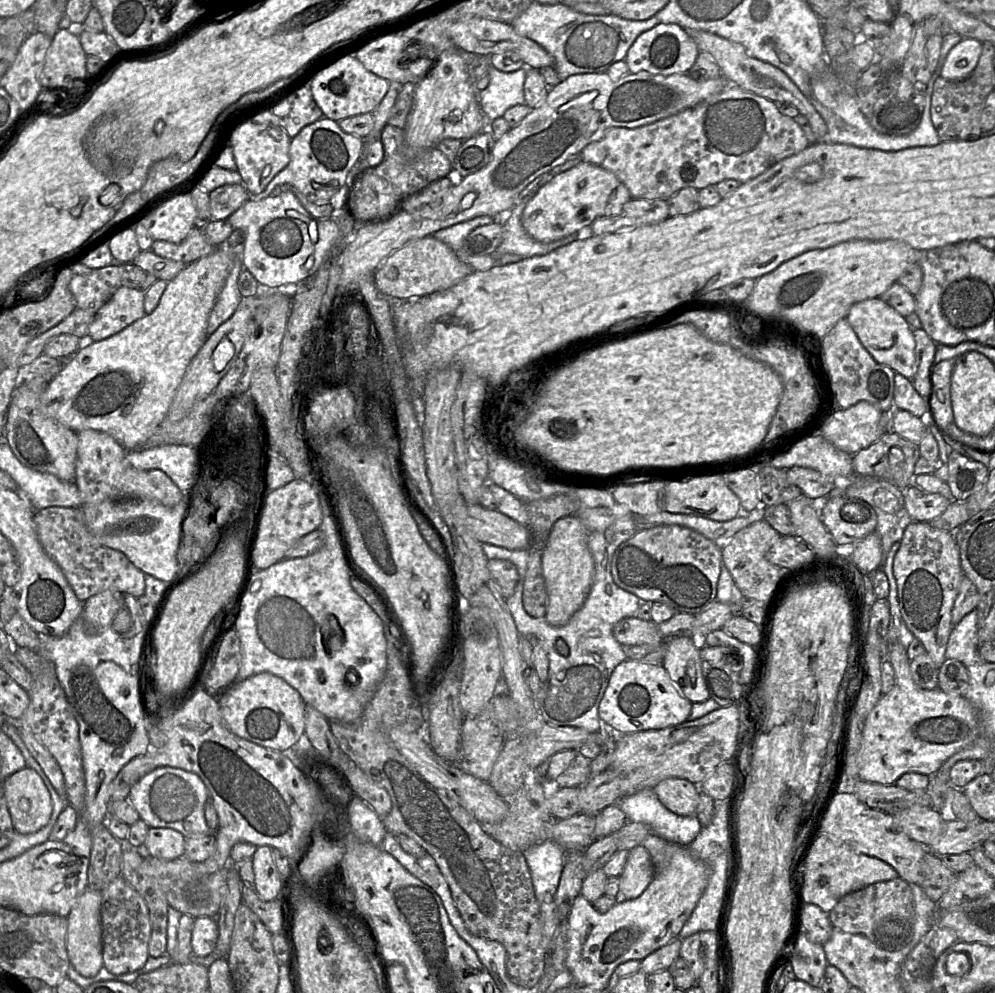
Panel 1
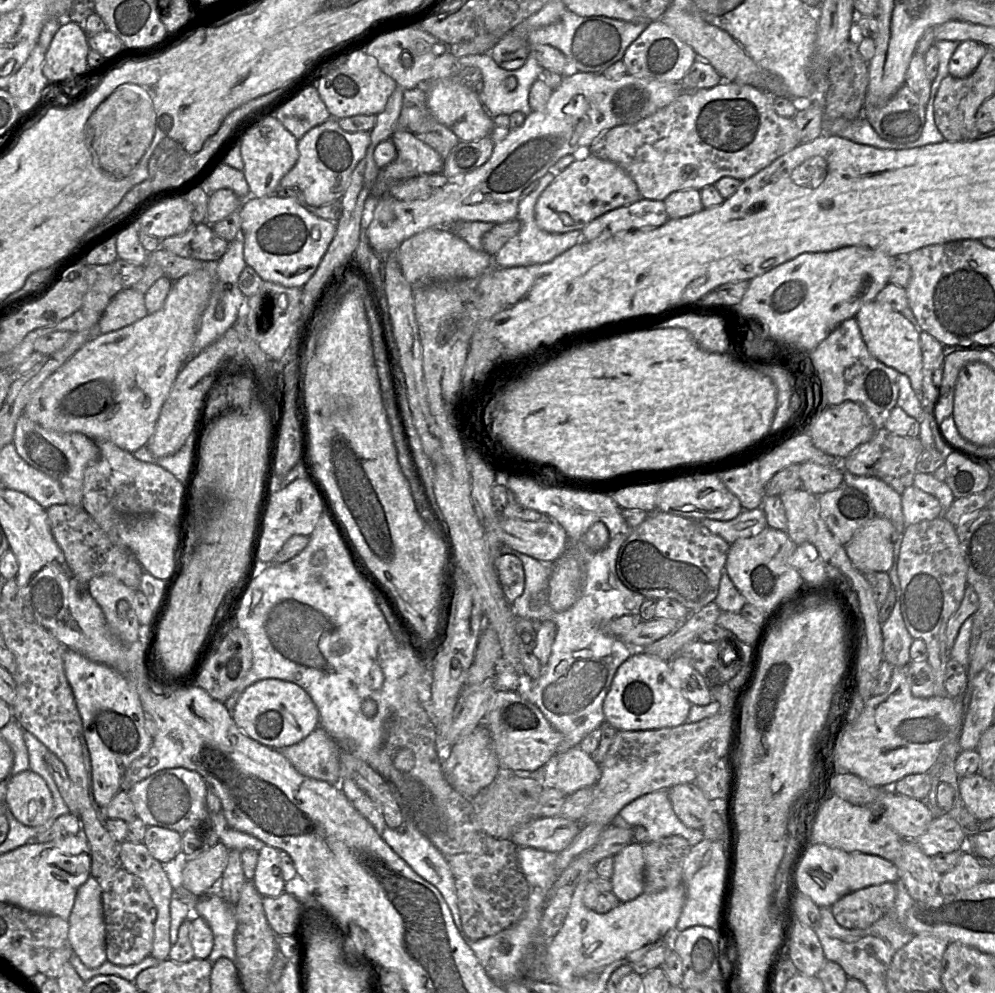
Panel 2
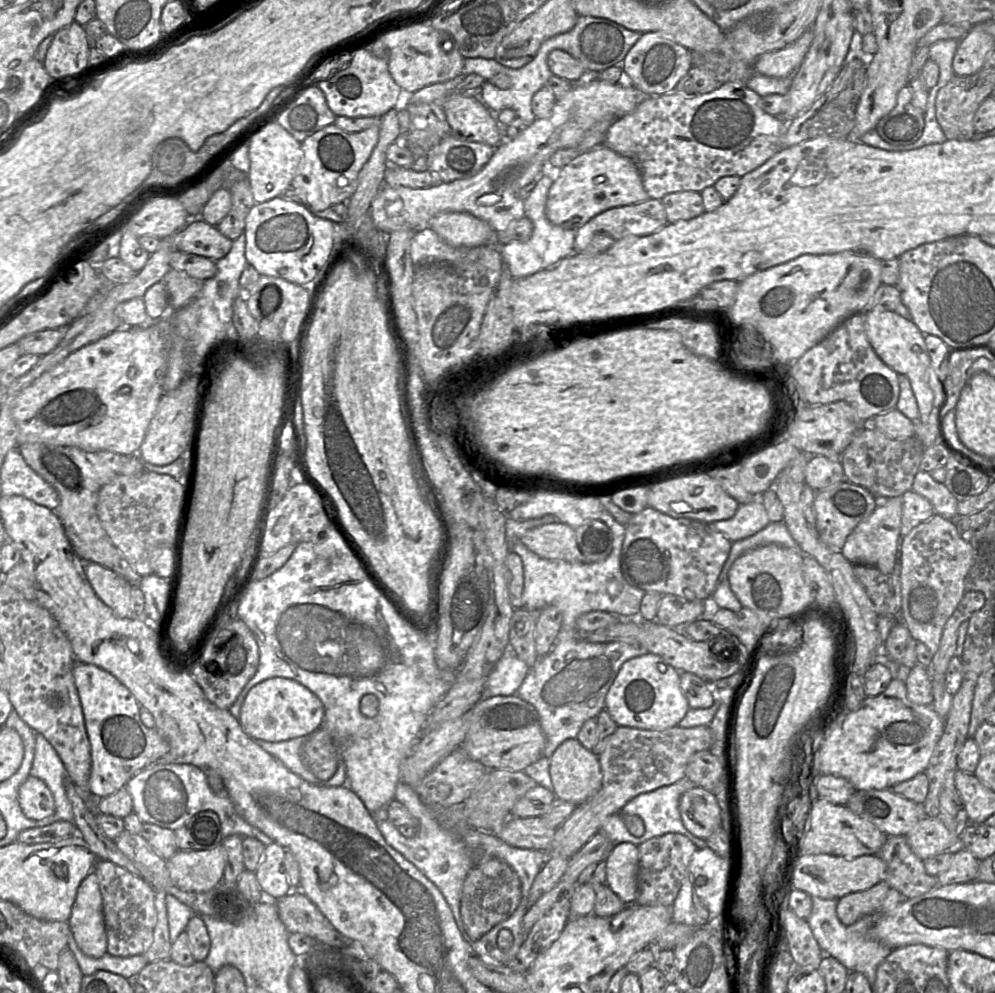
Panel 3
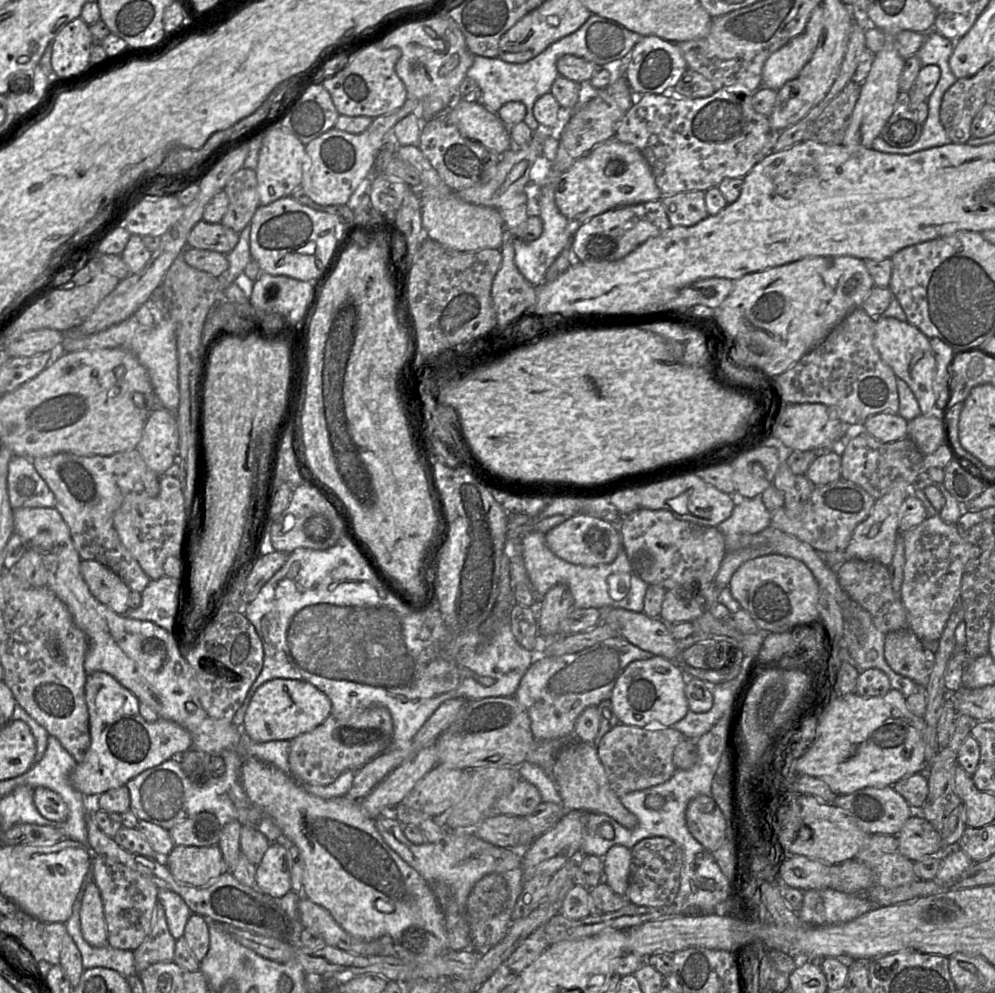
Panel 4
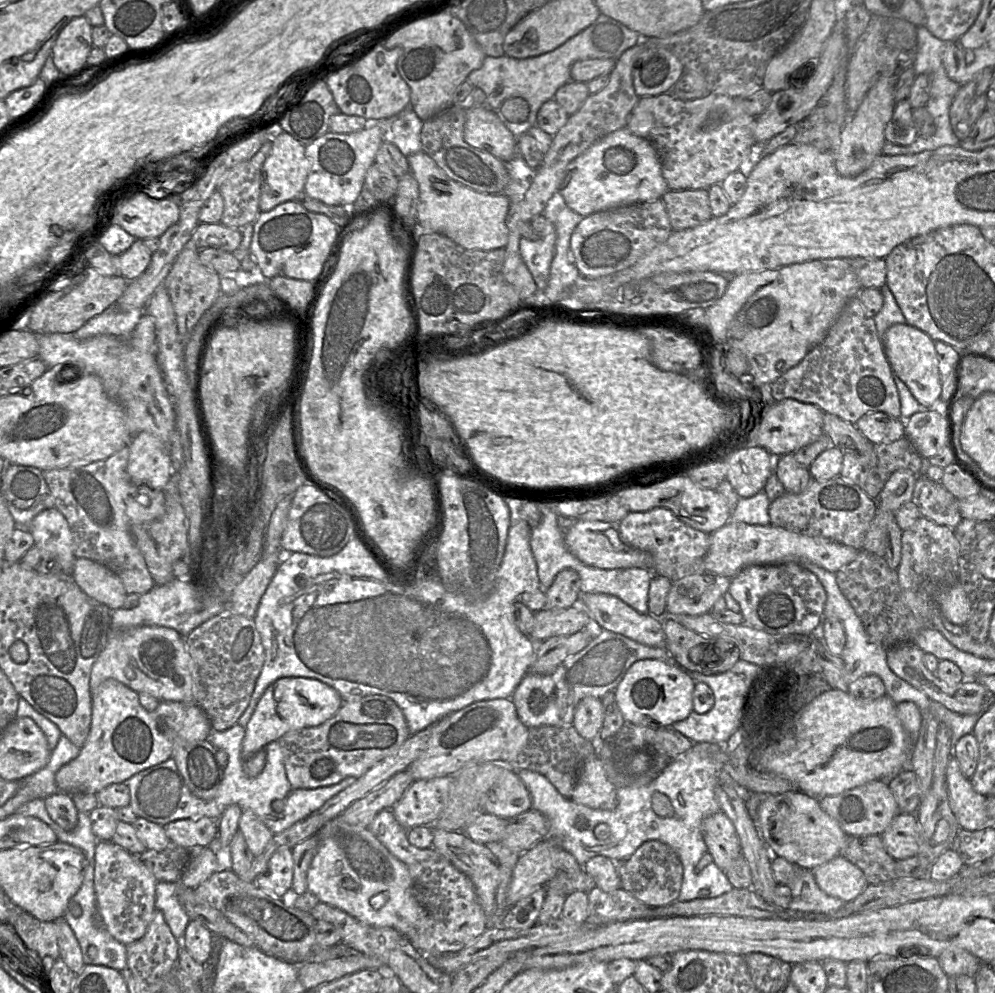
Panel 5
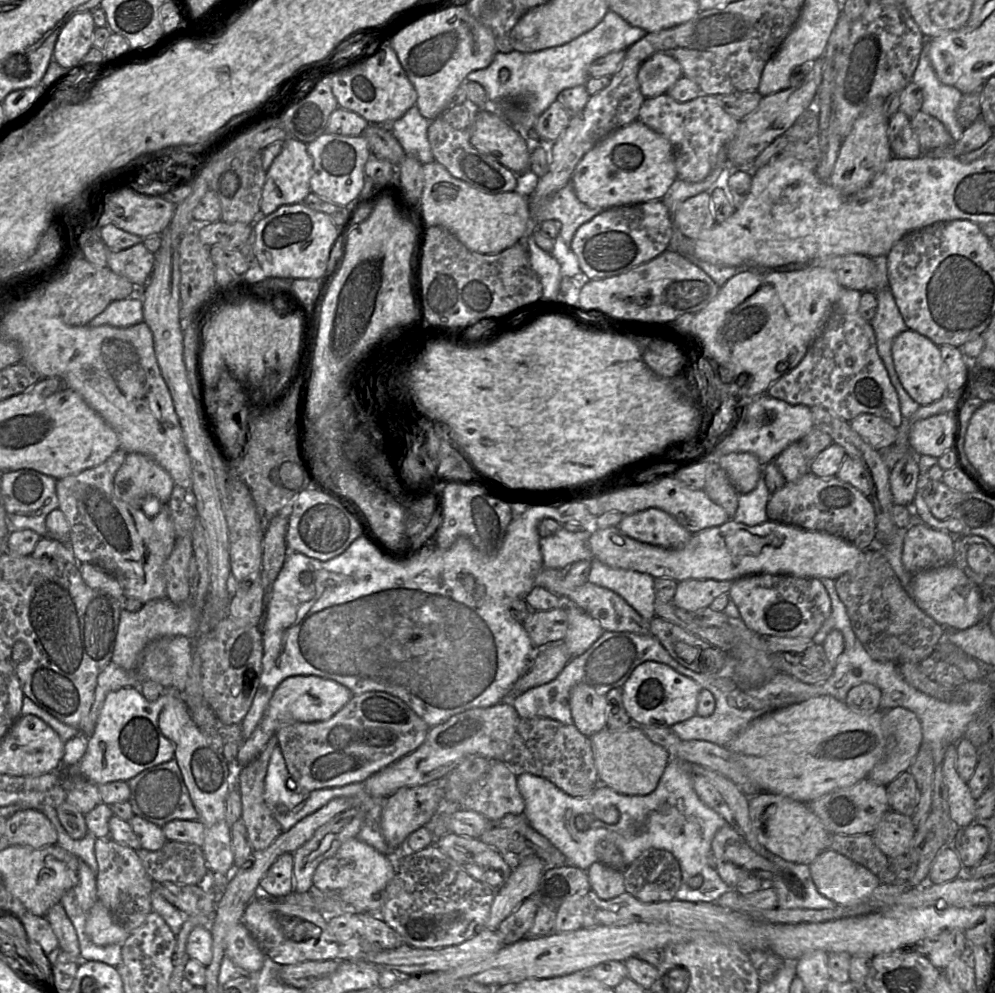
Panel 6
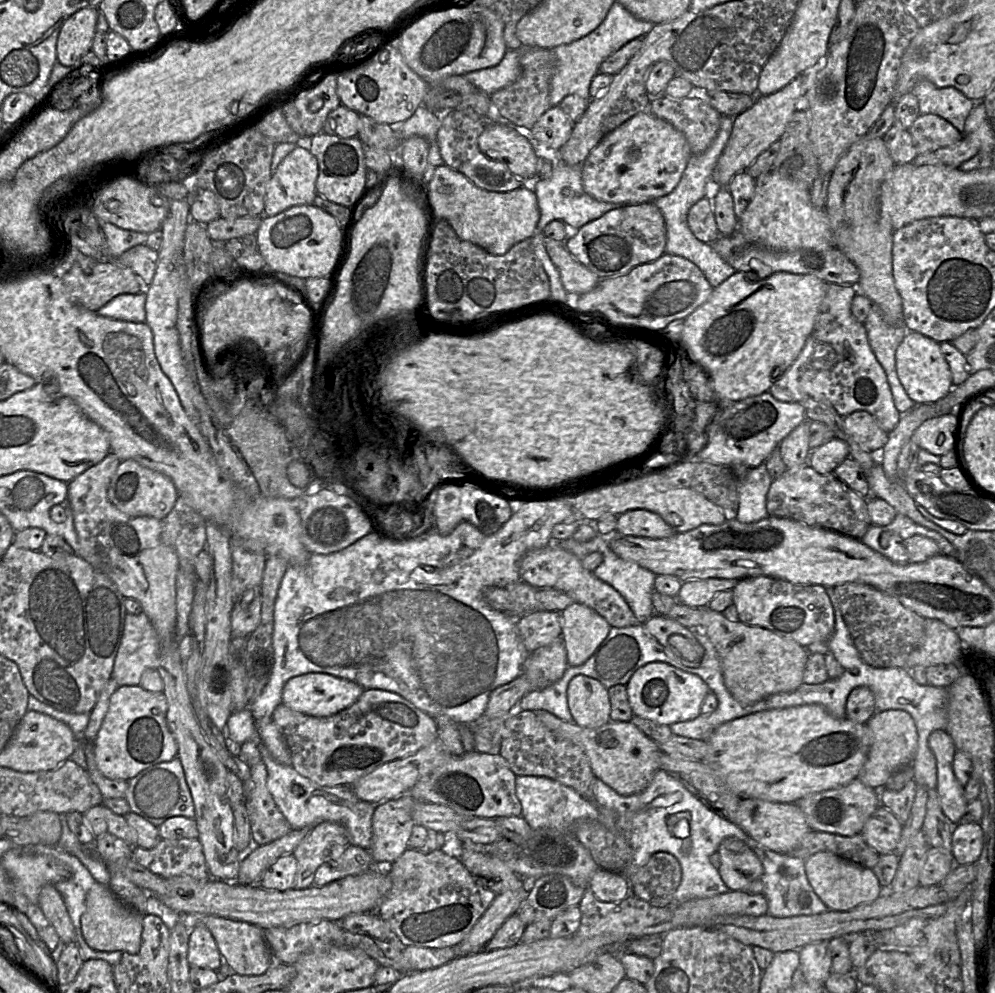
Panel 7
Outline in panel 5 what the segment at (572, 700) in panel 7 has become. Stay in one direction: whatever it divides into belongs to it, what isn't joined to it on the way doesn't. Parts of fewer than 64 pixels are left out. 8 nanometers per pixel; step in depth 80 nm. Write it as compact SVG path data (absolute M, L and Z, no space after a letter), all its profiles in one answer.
M585 697L576 706L573 726L585 739L597 741L603 726L602 699Z

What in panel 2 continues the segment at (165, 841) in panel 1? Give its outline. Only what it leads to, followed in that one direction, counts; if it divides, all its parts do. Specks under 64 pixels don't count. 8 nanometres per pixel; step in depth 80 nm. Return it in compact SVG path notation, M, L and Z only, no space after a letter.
M147 826L143 843L150 854L163 865L182 853L181 834L159 826Z

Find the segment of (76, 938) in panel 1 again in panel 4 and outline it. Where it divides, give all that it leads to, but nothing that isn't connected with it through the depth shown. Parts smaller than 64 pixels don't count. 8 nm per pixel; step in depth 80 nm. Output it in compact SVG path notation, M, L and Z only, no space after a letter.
M94 881L87 884L79 916L81 933L84 940L92 947L99 948L107 945L103 904L99 889Z

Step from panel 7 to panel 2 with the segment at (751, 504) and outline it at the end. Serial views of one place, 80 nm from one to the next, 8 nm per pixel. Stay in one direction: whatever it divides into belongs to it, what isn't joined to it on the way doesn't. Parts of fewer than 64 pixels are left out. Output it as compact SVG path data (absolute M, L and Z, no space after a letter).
M761 507L753 510L743 509L729 521L702 519L699 523L730 545L740 538L755 536L767 527L766 516Z

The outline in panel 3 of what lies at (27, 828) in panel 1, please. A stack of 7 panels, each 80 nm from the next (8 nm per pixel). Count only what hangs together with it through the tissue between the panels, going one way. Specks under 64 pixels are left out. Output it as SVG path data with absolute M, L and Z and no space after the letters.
M31 775L19 788L18 801L24 815L32 820L42 820L55 812L52 792L41 779Z

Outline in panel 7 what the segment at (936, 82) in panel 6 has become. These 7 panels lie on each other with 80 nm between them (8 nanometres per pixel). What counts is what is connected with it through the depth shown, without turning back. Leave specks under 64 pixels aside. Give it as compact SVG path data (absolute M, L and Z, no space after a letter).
M926 79L918 81L912 92L918 99L920 114L935 114L950 122L959 132L964 134L965 121L975 104L973 100L953 87L939 88Z

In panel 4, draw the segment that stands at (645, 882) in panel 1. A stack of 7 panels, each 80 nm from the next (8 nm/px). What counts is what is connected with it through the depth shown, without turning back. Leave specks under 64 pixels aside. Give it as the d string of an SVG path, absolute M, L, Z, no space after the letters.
M615 845L604 856L604 882L617 894L626 896L632 860L631 849Z

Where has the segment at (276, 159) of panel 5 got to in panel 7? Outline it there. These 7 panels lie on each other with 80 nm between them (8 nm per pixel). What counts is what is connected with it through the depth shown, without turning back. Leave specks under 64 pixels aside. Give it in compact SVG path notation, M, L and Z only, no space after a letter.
M296 146L278 165L267 183L264 215L275 216L297 205L312 204L317 195L318 162L303 146Z

